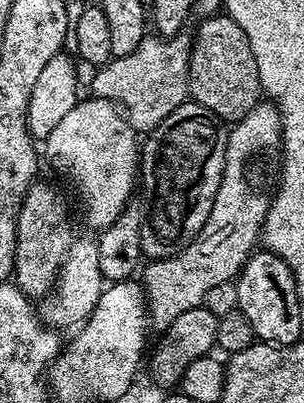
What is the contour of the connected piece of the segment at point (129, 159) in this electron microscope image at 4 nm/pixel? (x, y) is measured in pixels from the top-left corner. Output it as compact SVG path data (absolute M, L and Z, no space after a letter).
M88 99L78 102L71 114L67 114L59 126L51 130L49 137L43 141L43 156L49 159L50 166L67 183L74 186L81 198L88 224L101 232L119 216L134 195L139 180L139 136L112 100Z

